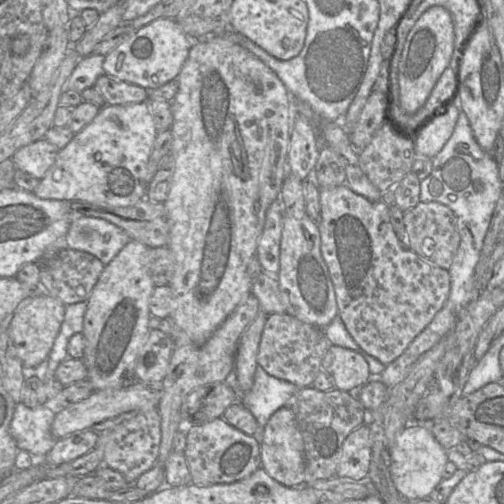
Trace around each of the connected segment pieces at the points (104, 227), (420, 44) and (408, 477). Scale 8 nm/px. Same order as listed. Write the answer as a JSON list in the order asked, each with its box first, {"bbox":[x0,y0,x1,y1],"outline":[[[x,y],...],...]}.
[{"bbox":[63,209,131,266],"outline":[[[72,209],[72,219],[63,240],[66,248],[90,253],[106,266],[131,238],[105,219],[86,216]]]},{"bbox":[398,6,454,114],"outline":[[[441,6],[426,10],[406,38],[398,67],[399,106],[407,114],[417,112],[428,99],[454,52],[454,26],[450,13]]]},{"bbox":[389,422,449,499],"outline":[[[412,422],[404,427],[389,449],[389,470],[397,491],[405,499],[425,499],[443,479],[449,461],[447,451],[435,439],[428,425]]]}]

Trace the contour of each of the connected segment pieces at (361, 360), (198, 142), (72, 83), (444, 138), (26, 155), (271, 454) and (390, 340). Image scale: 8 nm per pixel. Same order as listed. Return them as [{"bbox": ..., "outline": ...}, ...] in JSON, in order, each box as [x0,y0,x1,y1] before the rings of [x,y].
[{"bbox":[321,345,371,391],"outline":[[[331,345],[321,362],[334,388],[341,391],[356,390],[364,386],[371,375],[365,358],[346,347]]]},{"bbox":[163,35,297,345],"outline":[[[217,35],[199,40],[199,42],[192,40],[189,56],[177,76],[179,82],[178,91],[170,101],[173,116],[173,122],[170,127],[172,133],[170,153],[175,160],[175,170],[168,196],[163,202],[168,213],[170,226],[167,246],[175,258],[175,268],[170,283],[168,284],[172,292],[169,319],[196,345],[204,344],[245,297],[251,293],[252,280],[247,274],[248,264],[251,258],[256,256],[257,245],[264,227],[266,212],[272,202],[280,196],[284,178],[288,173],[287,156],[290,133],[294,118],[297,115],[297,99],[292,99],[284,83],[257,56],[227,36]]]},{"bbox":[61,53,105,93],"outline":[[[94,53],[81,58],[70,77],[61,86],[61,92],[74,90],[81,93],[93,87],[97,79],[104,75],[104,60],[105,56]]]},{"bbox":[415,101,460,157],"outline":[[[453,101],[446,114],[437,117],[415,142],[417,156],[435,157],[450,139],[460,113],[459,101]]]},{"bbox":[11,138,59,179],"outline":[[[42,138],[19,148],[11,157],[16,168],[41,179],[53,164],[59,148]]]},{"bbox":[260,407,305,487],"outline":[[[282,407],[275,411],[264,427],[260,443],[261,467],[280,484],[293,487],[305,482],[304,442],[293,412]]]},{"bbox":[320,185,450,365],"outline":[[[347,185],[320,188],[321,254],[334,287],[338,315],[354,341],[384,365],[398,358],[433,320],[450,293],[448,270],[404,249],[390,220],[390,206],[384,201],[371,202],[353,192]]]}]

